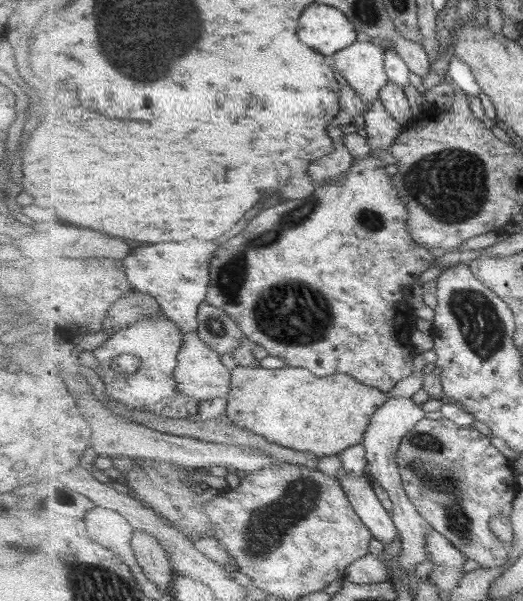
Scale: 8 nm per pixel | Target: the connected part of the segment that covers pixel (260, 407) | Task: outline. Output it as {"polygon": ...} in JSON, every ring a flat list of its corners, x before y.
{"polygon":[[237,365,232,374,232,388,226,407,231,422,274,444,313,452,319,458,338,456,346,448,362,444,374,414,389,398,379,388,362,384,348,374,338,373,322,378,307,368,270,370,244,365]]}

